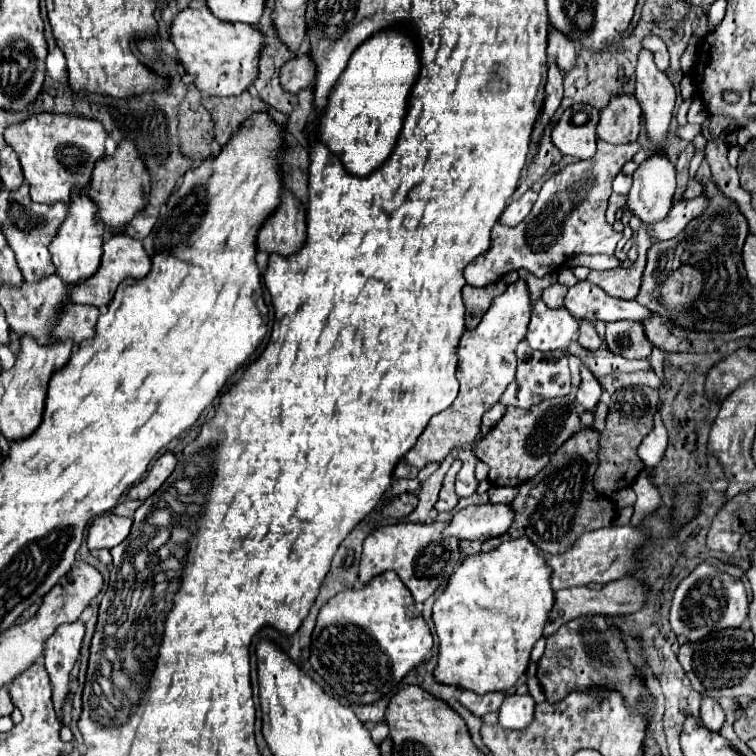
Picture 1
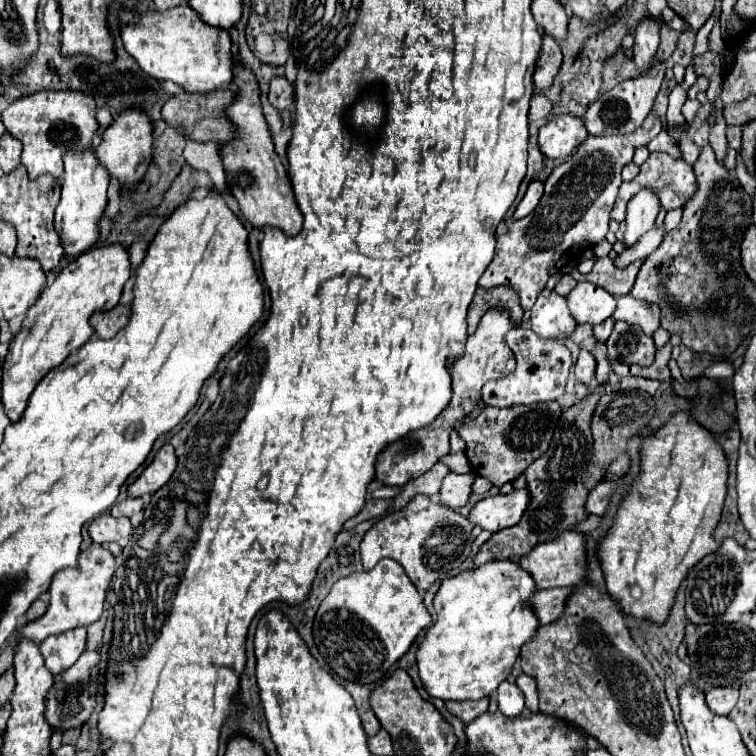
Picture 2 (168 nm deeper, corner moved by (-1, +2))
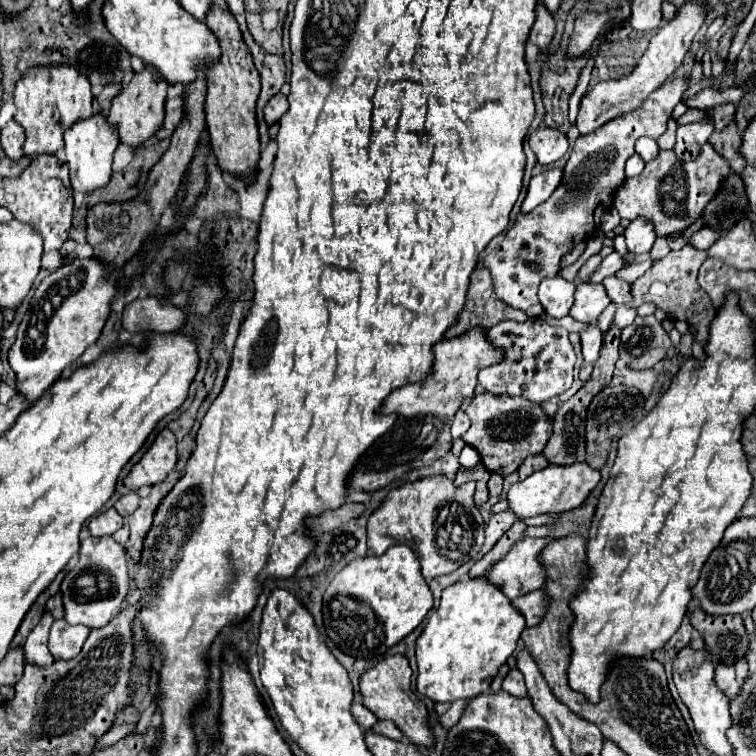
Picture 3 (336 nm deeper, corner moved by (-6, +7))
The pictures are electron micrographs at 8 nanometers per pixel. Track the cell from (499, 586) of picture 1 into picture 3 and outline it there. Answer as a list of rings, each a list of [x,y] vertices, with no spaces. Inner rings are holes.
[[[484,576],[444,588],[438,610],[430,616],[424,632],[416,640],[416,690],[434,702],[454,702],[488,692],[492,678],[516,650],[524,628],[524,616]]]

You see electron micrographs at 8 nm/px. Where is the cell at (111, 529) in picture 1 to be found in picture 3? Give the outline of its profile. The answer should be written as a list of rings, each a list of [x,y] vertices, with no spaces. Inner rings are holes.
[[[110,508],[90,518],[88,530],[92,536],[106,536],[106,534],[114,534],[122,526],[124,526],[124,518],[114,508]]]

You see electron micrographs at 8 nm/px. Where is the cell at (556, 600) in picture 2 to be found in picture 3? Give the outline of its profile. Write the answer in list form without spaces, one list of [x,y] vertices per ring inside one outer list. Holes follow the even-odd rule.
[[[542,588],[538,592],[530,592],[526,596],[520,596],[520,598],[512,600],[512,604],[524,614],[526,626],[536,626],[542,620],[542,616],[546,614],[546,610],[548,610],[548,606],[546,606],[548,600],[550,600],[550,596]]]

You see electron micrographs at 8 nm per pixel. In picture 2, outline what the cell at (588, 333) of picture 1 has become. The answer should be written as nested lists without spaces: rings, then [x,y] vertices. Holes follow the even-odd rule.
[[[609,319],[609,321],[603,321],[601,325],[595,325],[593,331],[595,331],[595,339],[599,341],[607,341],[611,331],[613,331],[613,325],[615,325],[615,319]]]

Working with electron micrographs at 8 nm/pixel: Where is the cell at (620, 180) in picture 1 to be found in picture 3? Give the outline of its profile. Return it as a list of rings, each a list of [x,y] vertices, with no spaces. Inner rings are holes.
[[[634,154],[626,162],[626,176],[638,176],[642,172],[642,168],[644,168],[644,160],[638,154]]]

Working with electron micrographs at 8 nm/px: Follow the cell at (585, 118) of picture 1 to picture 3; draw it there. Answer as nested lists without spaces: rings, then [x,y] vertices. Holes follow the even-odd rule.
[[[538,128],[530,136],[530,146],[540,164],[552,164],[568,152],[568,136],[558,128]]]

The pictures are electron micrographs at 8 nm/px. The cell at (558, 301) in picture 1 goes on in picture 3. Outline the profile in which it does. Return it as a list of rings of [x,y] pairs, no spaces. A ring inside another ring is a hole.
[[[592,256],[580,270],[578,270],[578,276],[576,276],[576,280],[578,282],[588,282],[590,280],[590,276],[594,274],[594,270],[598,268],[598,264],[602,262],[602,258],[600,256]]]

